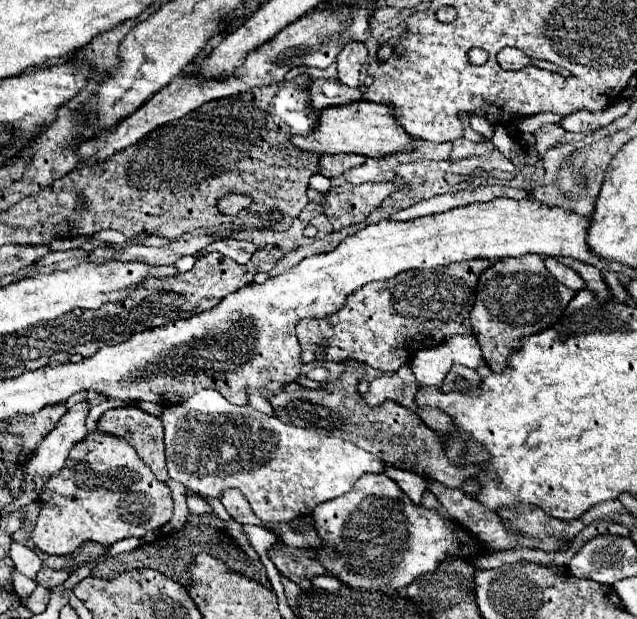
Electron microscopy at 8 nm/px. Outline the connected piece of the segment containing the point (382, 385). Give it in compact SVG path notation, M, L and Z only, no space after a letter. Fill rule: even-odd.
M405 365L393 375L383 375L383 377L371 379L369 391L365 395L361 395L361 399L373 407L381 405L385 401L395 401L413 411L415 409L415 403L413 403L415 393L417 393L415 375L413 375L411 367Z

